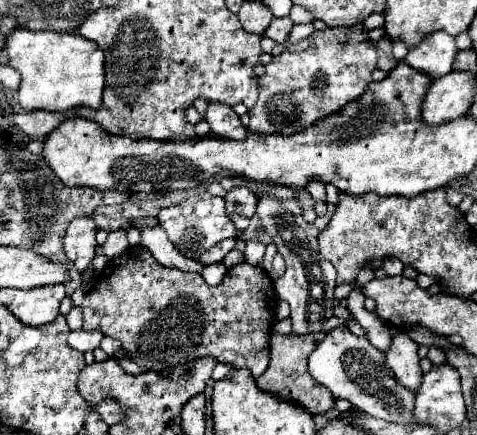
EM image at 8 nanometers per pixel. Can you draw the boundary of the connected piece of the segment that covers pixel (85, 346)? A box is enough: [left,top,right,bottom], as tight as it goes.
[69,330,103,352]

